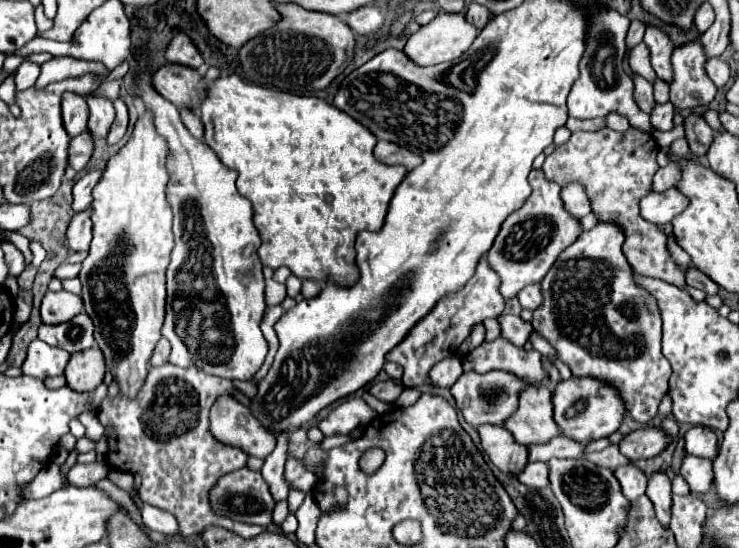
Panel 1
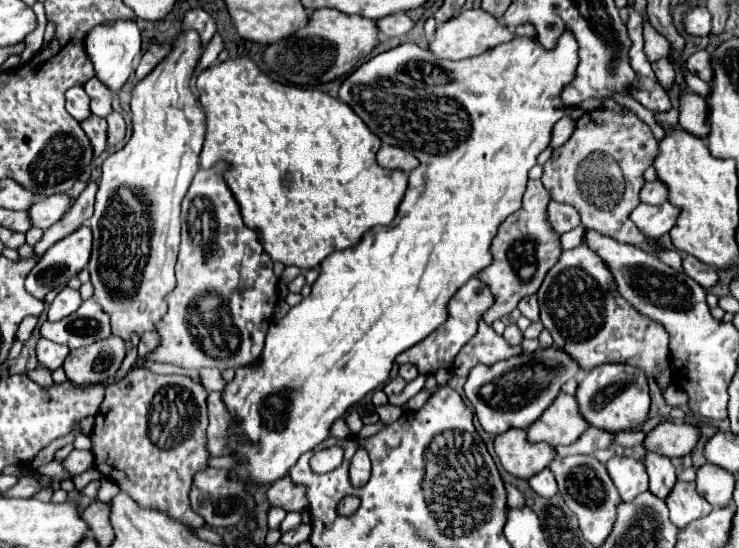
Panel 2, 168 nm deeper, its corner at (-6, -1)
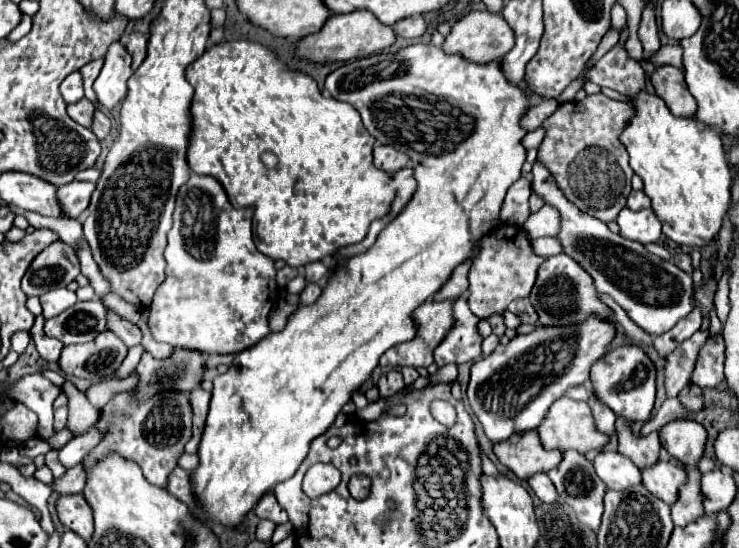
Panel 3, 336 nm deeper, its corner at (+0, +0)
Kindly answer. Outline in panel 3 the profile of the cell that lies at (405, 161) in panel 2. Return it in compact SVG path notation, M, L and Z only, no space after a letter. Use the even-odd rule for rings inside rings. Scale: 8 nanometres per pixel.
M377 146L373 150L373 158L375 158L375 166L387 174L393 174L409 164L409 156L395 150L393 146Z

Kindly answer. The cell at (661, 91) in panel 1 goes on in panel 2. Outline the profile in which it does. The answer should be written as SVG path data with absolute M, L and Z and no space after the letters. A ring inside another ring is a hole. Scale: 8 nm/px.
M665 59L665 61L655 61L651 67L653 67L653 71L655 71L655 75L657 75L659 83L661 83L661 87L663 87L665 91L671 91L671 87L675 85L675 69L673 69L673 65L669 63L669 59Z

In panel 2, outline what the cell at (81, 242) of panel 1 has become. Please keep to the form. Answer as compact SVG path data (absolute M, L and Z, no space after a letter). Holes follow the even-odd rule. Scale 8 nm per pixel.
M85 225L45 251L41 261L29 271L25 279L25 289L35 299L43 301L51 289L75 277L87 265L89 255L91 255L91 229Z

